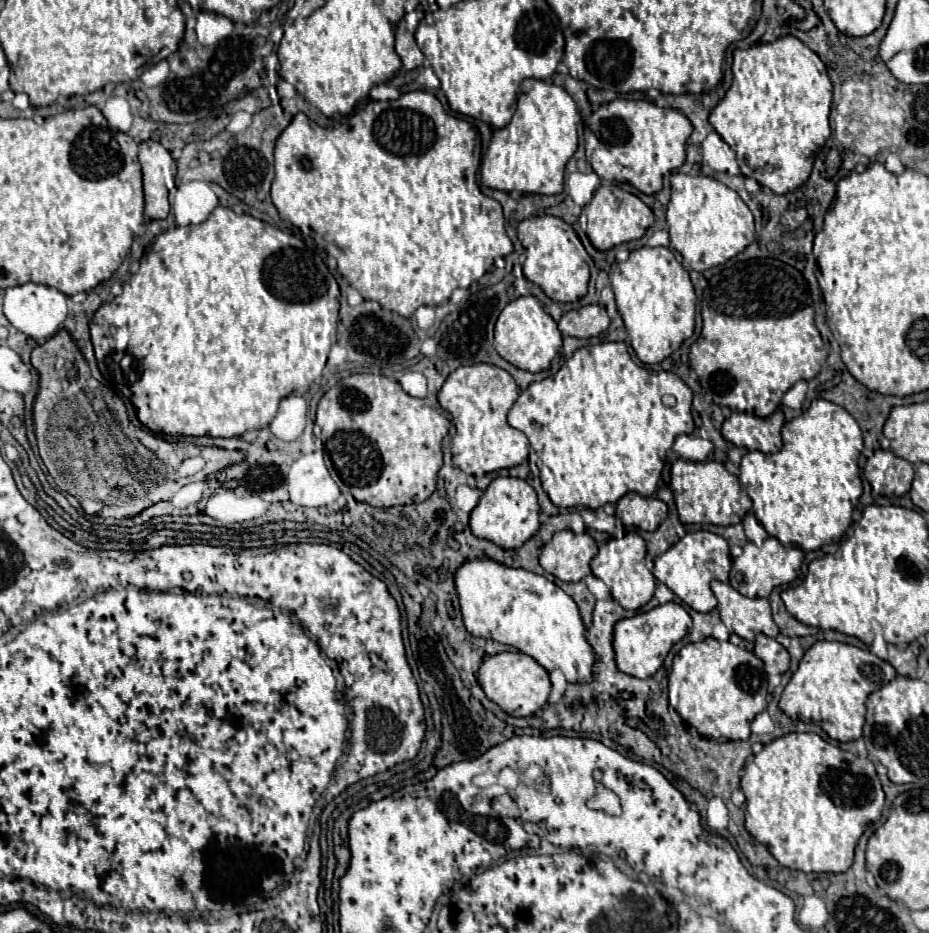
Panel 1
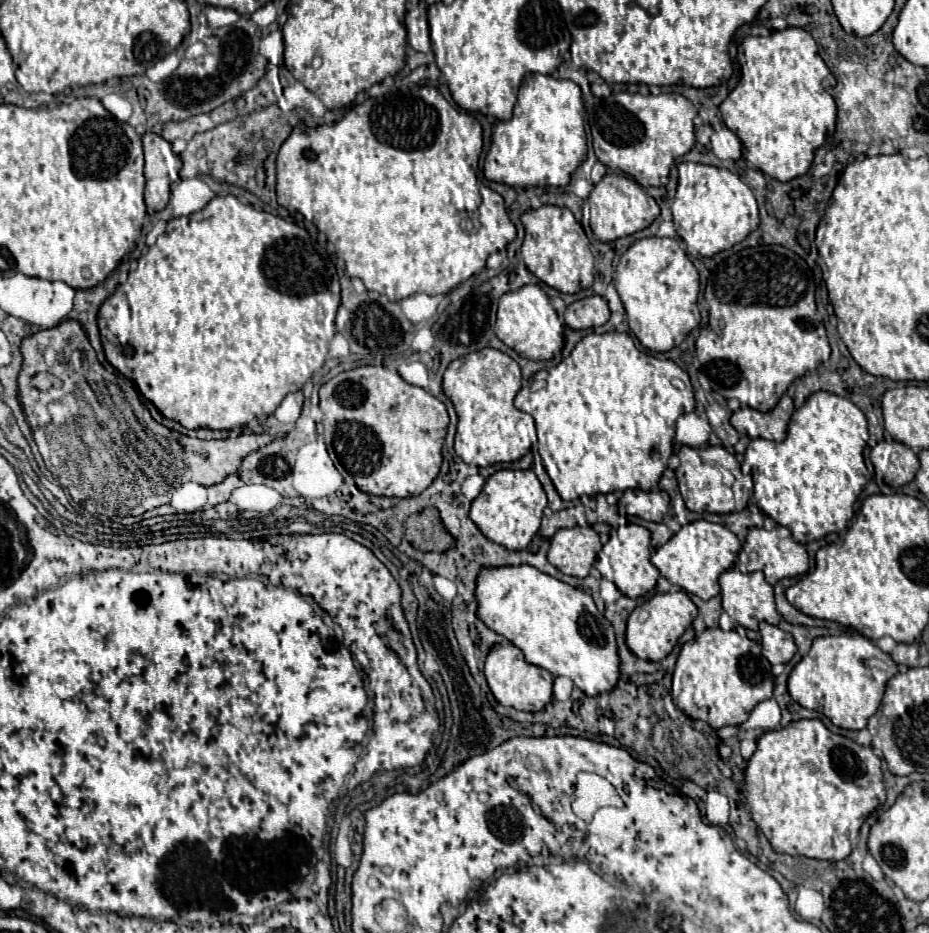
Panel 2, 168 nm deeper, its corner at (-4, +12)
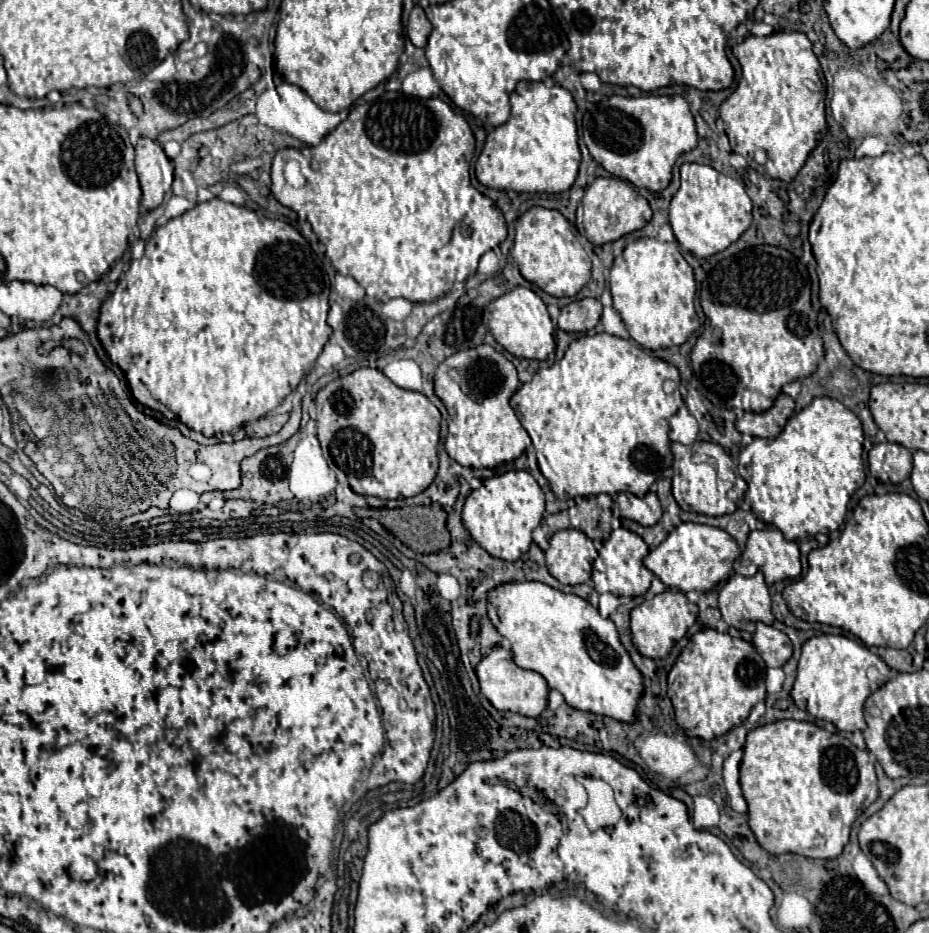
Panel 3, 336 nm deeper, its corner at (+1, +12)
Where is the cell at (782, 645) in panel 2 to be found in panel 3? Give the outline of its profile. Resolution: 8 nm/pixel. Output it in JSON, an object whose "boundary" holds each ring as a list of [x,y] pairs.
{"boundary":[[[756,624],[756,632],[752,636],[752,644],[756,646],[758,654],[766,662],[766,666],[784,666],[792,656],[792,642],[790,638],[776,630],[774,626]]]}

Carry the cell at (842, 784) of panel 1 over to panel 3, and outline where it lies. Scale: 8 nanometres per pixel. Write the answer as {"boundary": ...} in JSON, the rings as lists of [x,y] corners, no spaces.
{"boundary":[[[778,720],[772,724],[764,724],[758,726],[754,730],[748,732],[746,736],[746,744],[744,744],[744,758],[740,762],[740,786],[742,786],[742,793],[748,804],[748,824],[758,840],[758,844],[768,850],[770,854],[800,854],[800,856],[808,856],[808,858],[836,858],[840,856],[840,852],[844,850],[844,846],[848,844],[850,838],[850,828],[854,824],[854,820],[858,818],[858,814],[868,808],[876,798],[878,798],[878,782],[876,782],[876,772],[874,772],[874,764],[870,762],[870,756],[866,750],[856,748],[848,738],[840,736],[840,734],[832,734],[826,732],[824,728],[818,728],[812,722],[798,722],[798,720]]]}

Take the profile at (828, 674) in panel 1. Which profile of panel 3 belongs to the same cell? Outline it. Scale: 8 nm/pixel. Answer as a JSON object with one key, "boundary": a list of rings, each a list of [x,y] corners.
{"boundary":[[[822,634],[804,642],[802,658],[798,662],[798,674],[790,690],[792,700],[798,708],[806,708],[812,716],[832,722],[842,732],[864,730],[864,702],[890,678],[886,662],[872,654],[860,640],[848,636]]]}

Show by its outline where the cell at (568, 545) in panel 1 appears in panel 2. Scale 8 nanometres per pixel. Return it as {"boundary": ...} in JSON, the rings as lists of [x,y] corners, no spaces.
{"boundary":[[[575,526],[555,532],[547,558],[563,574],[585,578],[591,572],[599,550],[599,534],[591,526]]]}

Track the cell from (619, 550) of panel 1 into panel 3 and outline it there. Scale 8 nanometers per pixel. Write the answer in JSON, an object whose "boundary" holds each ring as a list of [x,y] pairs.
{"boundary":[[[626,528],[614,530],[610,538],[602,544],[602,550],[598,552],[598,558],[594,562],[594,570],[592,570],[594,588],[600,594],[610,592],[616,596],[626,596],[626,598],[642,596],[650,588],[650,582],[654,578],[654,574],[642,564],[646,554],[648,554],[648,546],[636,532],[626,530]]]}

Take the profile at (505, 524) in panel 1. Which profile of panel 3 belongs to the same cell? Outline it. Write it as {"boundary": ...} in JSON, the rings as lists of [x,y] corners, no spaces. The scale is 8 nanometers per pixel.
{"boundary":[[[512,470],[484,480],[478,490],[470,492],[462,510],[462,524],[488,554],[514,562],[528,552],[532,542],[532,528],[542,522],[542,516],[544,492],[540,490],[538,482],[526,470]]]}

